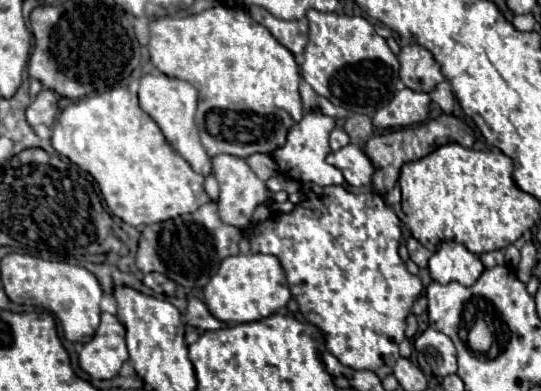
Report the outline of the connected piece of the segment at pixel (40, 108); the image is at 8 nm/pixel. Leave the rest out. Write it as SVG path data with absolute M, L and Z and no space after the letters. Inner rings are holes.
M42 90L26 110L26 120L30 126L46 124L52 126L58 112L58 96L54 90Z

